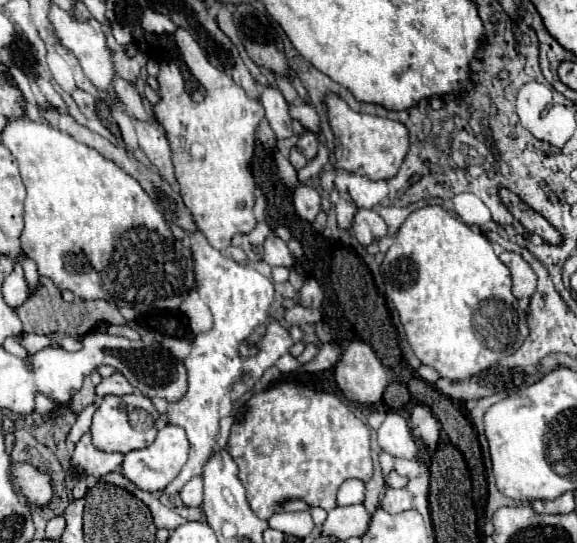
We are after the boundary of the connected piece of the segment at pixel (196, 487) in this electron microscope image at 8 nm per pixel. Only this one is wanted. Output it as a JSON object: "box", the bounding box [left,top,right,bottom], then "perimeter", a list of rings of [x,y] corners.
{"box":[180,477,202,507],"perimeter":[[[194,477],[190,479],[184,489],[180,491],[180,497],[184,501],[184,505],[188,507],[200,507],[202,505],[202,479]]]}

